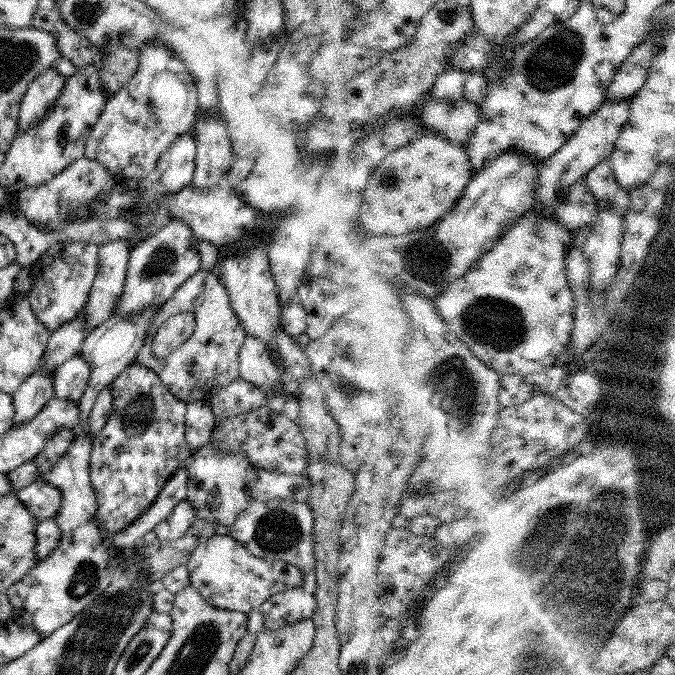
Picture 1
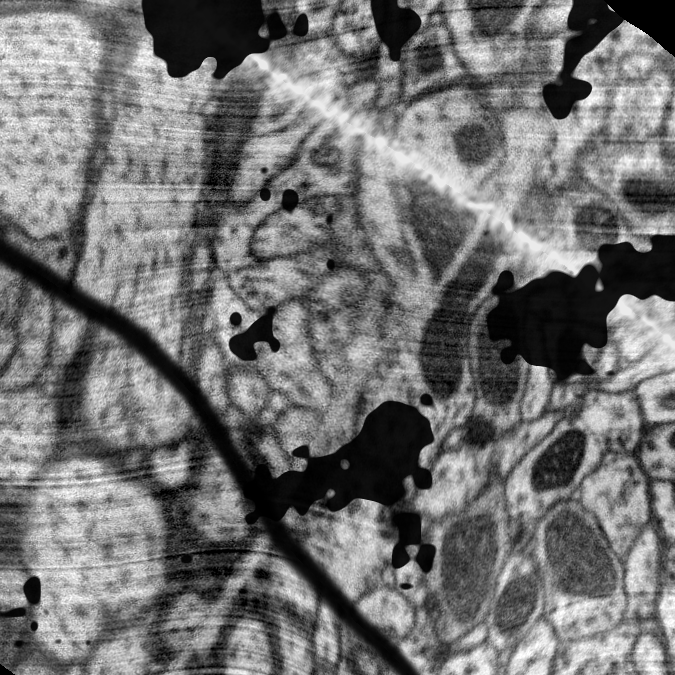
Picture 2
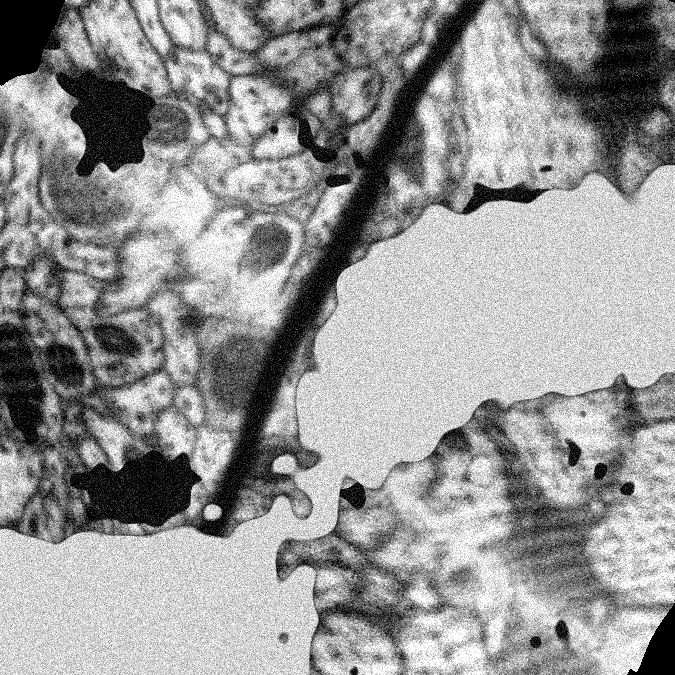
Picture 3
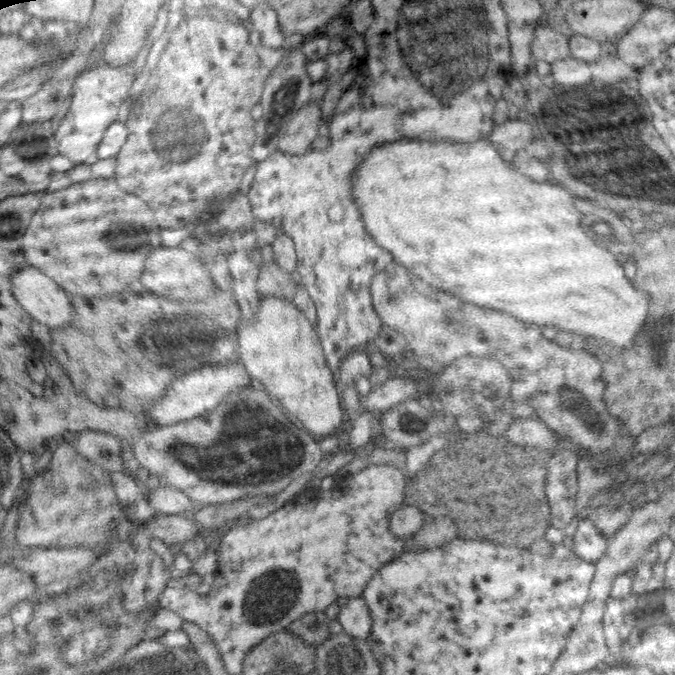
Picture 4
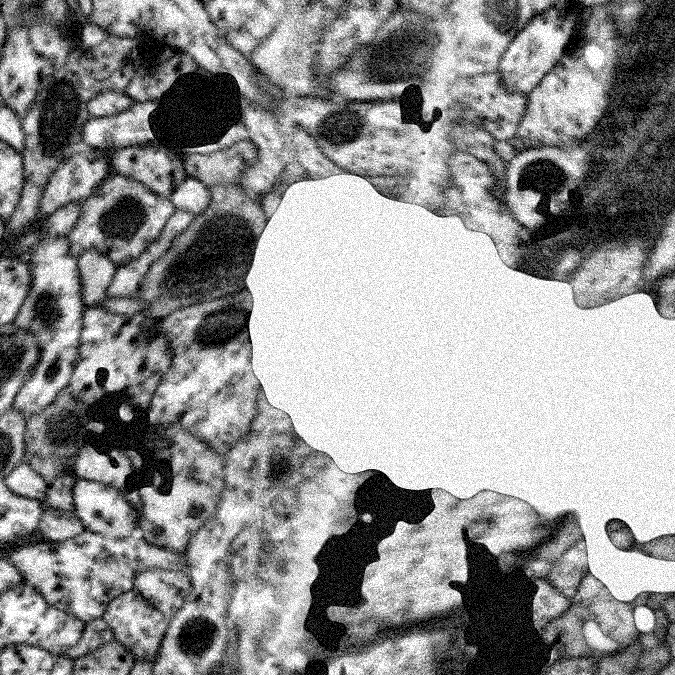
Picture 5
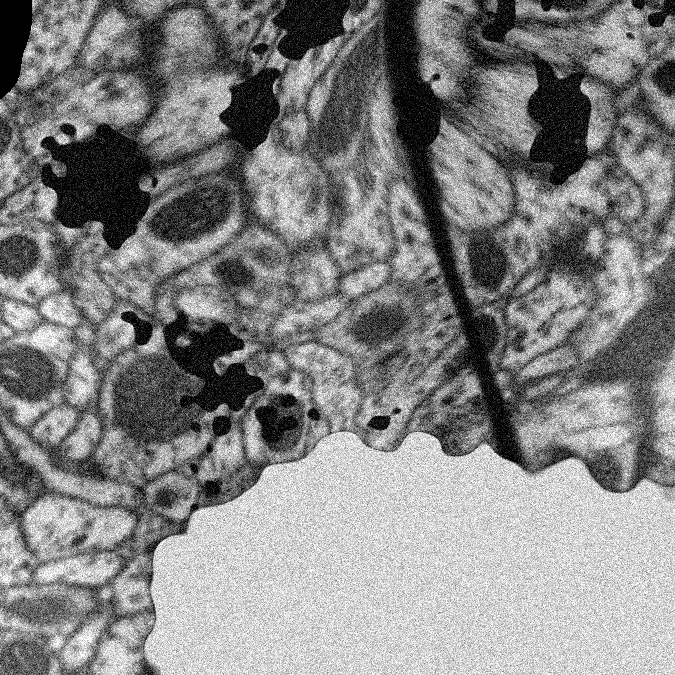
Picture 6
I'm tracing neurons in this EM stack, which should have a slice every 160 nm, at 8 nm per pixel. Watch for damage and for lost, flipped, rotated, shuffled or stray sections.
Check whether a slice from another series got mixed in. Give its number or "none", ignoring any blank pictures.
4

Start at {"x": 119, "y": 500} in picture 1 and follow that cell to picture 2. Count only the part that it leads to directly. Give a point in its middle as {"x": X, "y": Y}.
{"x": 583, "y": 583}

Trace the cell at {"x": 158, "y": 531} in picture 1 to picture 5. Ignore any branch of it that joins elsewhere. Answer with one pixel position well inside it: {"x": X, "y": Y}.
{"x": 51, "y": 304}

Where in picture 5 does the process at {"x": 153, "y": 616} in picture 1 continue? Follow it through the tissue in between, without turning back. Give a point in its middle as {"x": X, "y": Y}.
{"x": 1, "y": 511}

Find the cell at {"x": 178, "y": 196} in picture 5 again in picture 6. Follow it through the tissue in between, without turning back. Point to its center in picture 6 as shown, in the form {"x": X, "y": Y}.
{"x": 361, "y": 283}

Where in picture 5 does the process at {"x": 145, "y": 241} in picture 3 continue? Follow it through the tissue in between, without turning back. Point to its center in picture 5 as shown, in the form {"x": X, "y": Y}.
{"x": 97, "y": 273}

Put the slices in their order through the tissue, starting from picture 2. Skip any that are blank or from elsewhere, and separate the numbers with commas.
2, 5, 3, 6, 1

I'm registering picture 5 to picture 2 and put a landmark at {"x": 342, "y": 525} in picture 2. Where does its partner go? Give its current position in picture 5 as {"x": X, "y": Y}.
{"x": 197, "y": 489}

